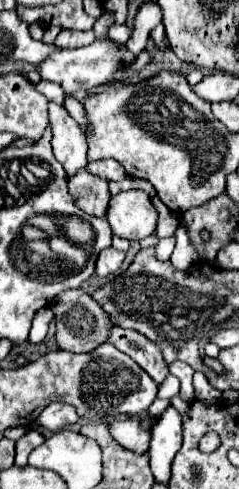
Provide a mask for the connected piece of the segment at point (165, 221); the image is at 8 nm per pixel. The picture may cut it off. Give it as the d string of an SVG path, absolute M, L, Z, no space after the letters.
M156 196L152 198L154 208L158 210L158 224L156 224L156 234L158 238L166 238L166 236L174 236L176 226L178 226L178 214L174 214L172 210L168 210L162 200L156 200Z

